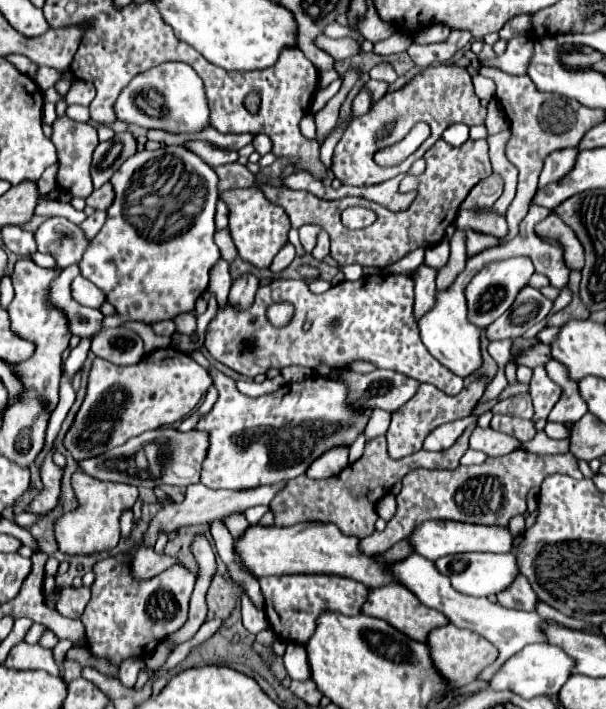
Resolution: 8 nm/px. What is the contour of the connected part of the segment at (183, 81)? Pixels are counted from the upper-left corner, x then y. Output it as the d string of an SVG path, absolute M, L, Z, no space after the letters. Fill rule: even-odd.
M165 62L143 74L137 74L129 86L121 90L113 108L117 118L123 122L165 130L171 134L199 132L209 126L209 108L205 100L203 80L189 64L183 62Z

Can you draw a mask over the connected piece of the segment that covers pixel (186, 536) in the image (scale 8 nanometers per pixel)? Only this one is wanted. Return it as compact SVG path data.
M207 524L183 526L183 528L179 530L179 534L177 534L173 540L169 541L164 548L165 554L178 558L181 564L185 564L193 574L199 572L199 566L197 566L197 560L191 556L190 546L195 535L199 533L206 536L215 554L217 554L212 535L209 531L209 525Z

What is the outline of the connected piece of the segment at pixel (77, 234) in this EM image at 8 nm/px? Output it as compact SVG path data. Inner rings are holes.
M49 218L35 232L37 248L43 254L51 254L57 260L59 268L67 268L71 264L79 264L83 252L87 248L87 240L83 230L67 218Z

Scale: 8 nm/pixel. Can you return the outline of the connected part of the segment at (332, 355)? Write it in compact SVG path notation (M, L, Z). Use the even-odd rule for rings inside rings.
M373 274L357 282L345 280L323 294L313 294L305 280L273 280L257 290L253 306L245 312L237 312L229 304L225 310L219 308L207 328L205 348L215 360L249 378L265 374L269 368L281 370L293 364L317 368L319 362L325 362L333 368L345 368L353 360L369 360L377 368L389 368L417 382L433 384L447 396L463 390L463 380L441 366L421 342L413 318L413 280L401 274ZM277 302L295 306L291 322L281 328L267 320L267 308ZM305 320L313 324L309 332L303 330Z

